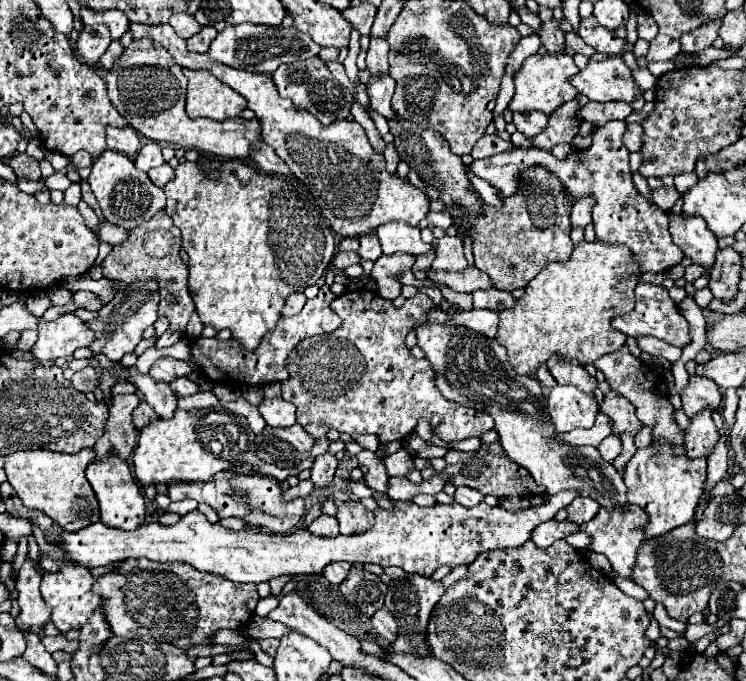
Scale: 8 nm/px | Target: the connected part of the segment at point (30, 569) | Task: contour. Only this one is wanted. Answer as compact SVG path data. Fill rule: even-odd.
M27 556L25 564L19 568L17 574L17 592L19 592L19 606L21 606L21 614L17 616L17 628L21 632L35 632L39 636L43 636L43 626L49 620L49 606L43 602L39 584L41 584L43 572L37 570L35 562Z

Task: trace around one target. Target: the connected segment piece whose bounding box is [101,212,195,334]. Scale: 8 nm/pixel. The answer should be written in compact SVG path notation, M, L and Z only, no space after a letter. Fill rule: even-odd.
M159 212L155 218L145 222L143 226L135 228L125 242L113 246L113 252L101 262L103 276L109 280L119 280L119 282L137 282L137 280L157 280L159 282L159 292L161 292L161 304L159 304L159 316L169 318L171 330L185 332L185 326L195 310L191 294L187 290L187 278L189 270L183 264L181 256L181 232L173 224L173 220L165 214Z

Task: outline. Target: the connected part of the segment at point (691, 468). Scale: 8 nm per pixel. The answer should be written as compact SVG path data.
M653 442L633 454L623 470L623 480L627 486L627 500L649 514L645 538L655 538L693 520L699 498L705 490L707 458L677 456L671 452L671 442Z

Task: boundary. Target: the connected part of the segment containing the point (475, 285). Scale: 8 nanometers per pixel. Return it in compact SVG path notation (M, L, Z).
M467 266L467 270L455 274L455 272L447 272L447 270L427 270L427 280L431 280L433 284L443 284L455 292L473 292L473 290L487 290L491 288L491 278L477 270L475 266Z

